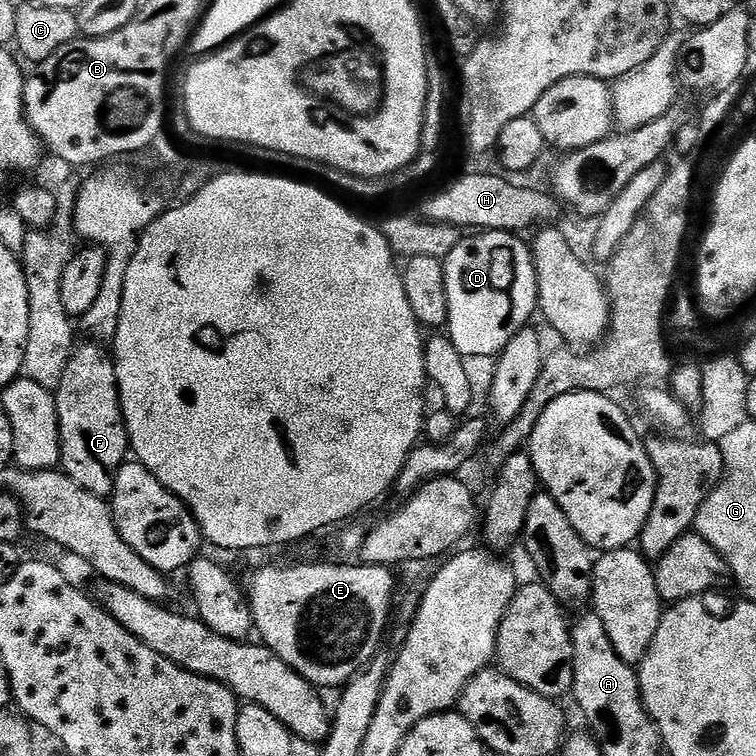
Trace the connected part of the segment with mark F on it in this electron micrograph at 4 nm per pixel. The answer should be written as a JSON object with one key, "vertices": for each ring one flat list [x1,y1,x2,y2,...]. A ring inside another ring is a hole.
{"vertices":[[88,342,73,351,62,382,54,390,57,418,60,423,59,467,90,494,112,496,118,470,129,459,128,428,120,409,120,391,116,377,116,362,107,347,100,342]]}

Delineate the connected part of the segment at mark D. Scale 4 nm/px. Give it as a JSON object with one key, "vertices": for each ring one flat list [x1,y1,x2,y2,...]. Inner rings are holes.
{"vertices":[[480,230,475,234,465,235,460,244,450,250,448,259,443,261,448,299,446,335,463,356,496,356,504,351,514,334,529,327,531,320,528,319,537,315,536,267,532,261,531,247,520,240,523,239,514,232]]}

